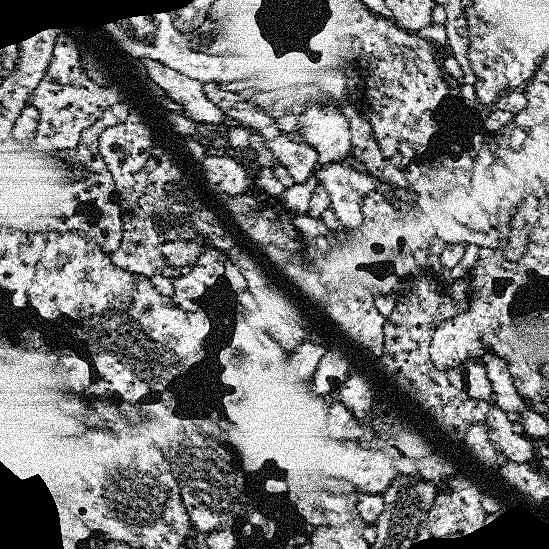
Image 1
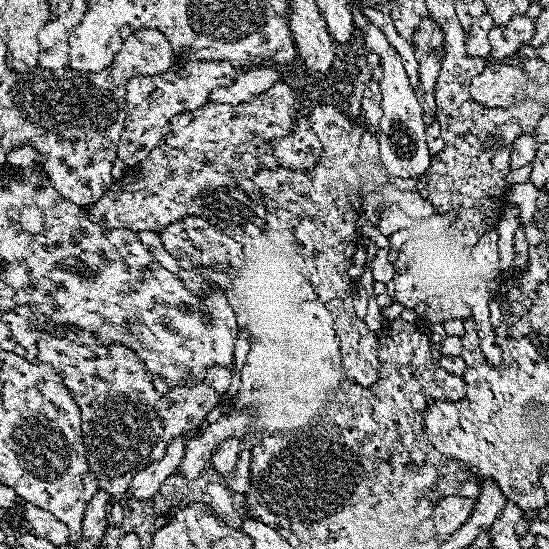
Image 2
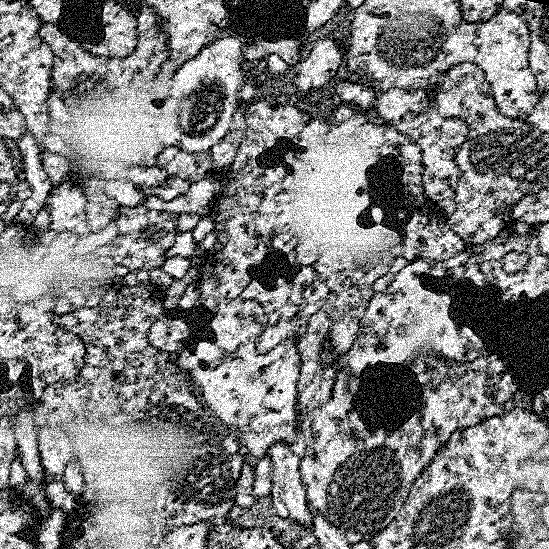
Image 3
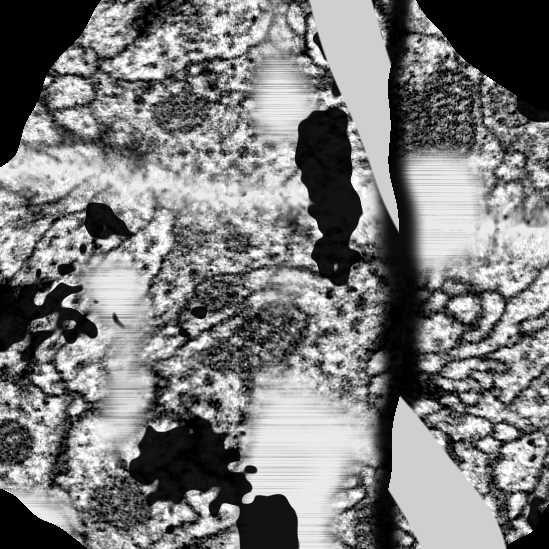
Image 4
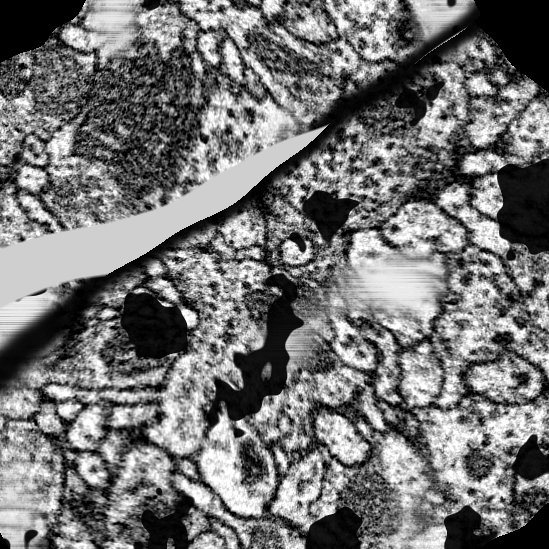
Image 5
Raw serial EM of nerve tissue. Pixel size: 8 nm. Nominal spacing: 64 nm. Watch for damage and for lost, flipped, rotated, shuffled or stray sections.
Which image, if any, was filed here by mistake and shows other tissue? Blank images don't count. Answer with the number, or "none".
none

